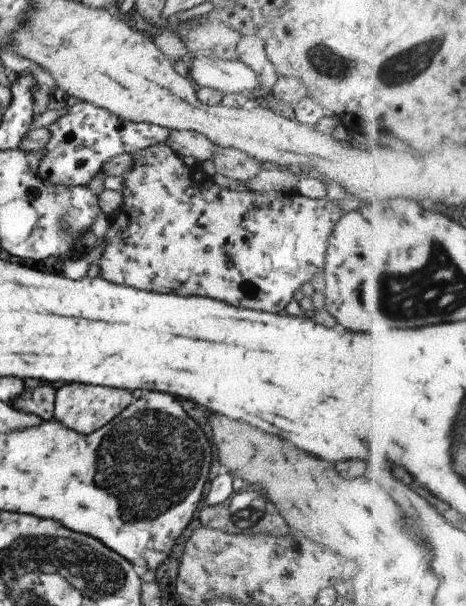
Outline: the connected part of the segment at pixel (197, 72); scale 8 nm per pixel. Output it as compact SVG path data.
M191 57L188 73L199 88L210 88L223 94L248 95L252 89L259 86L254 73L239 59L213 60Z

